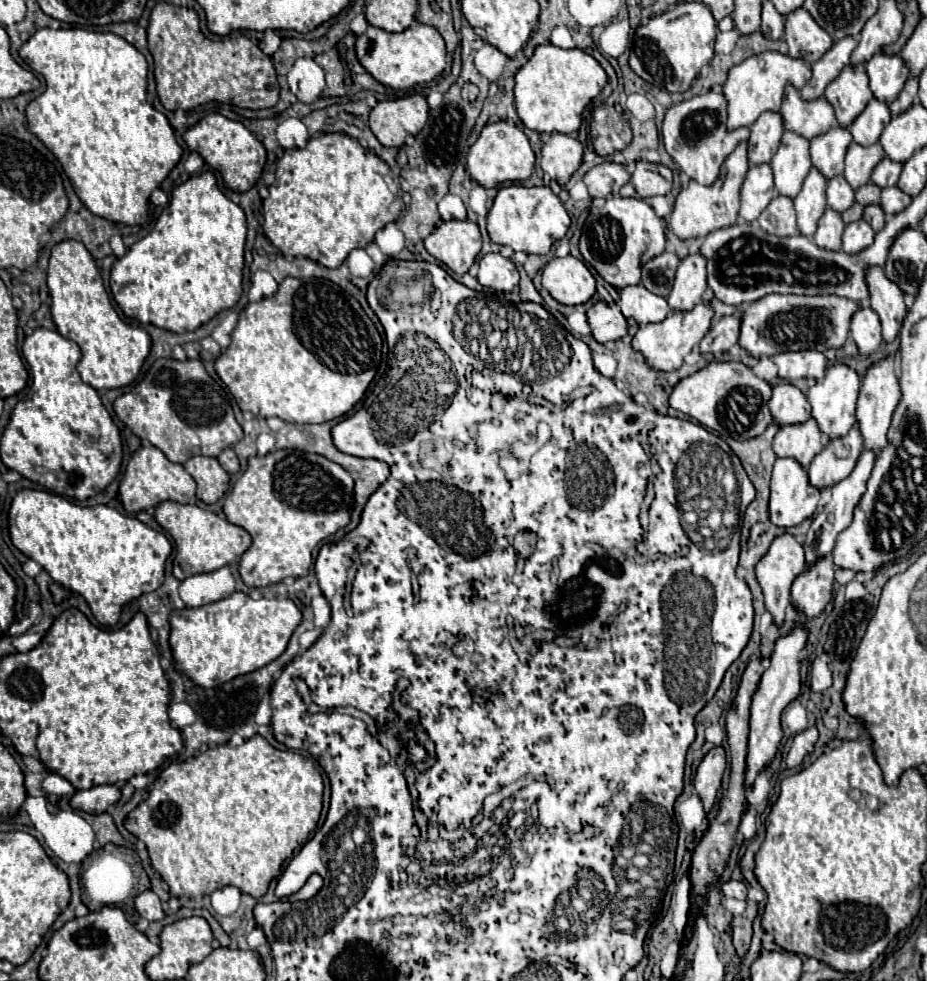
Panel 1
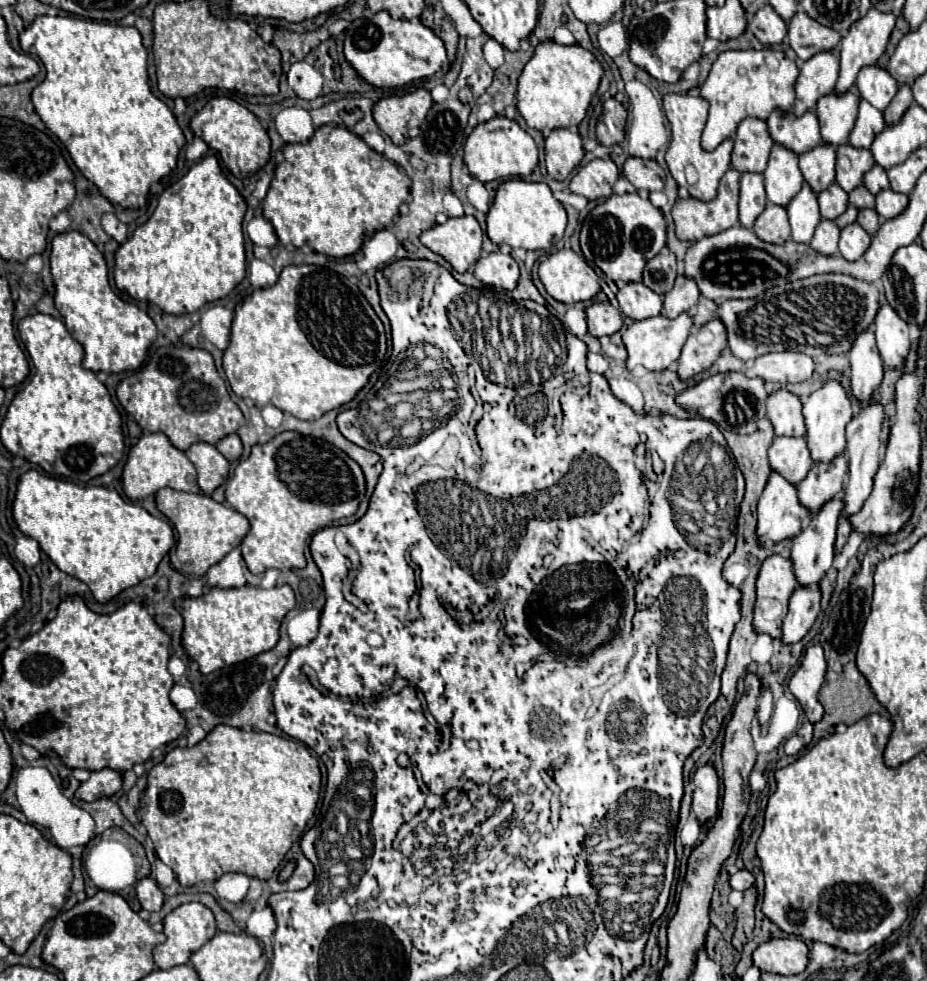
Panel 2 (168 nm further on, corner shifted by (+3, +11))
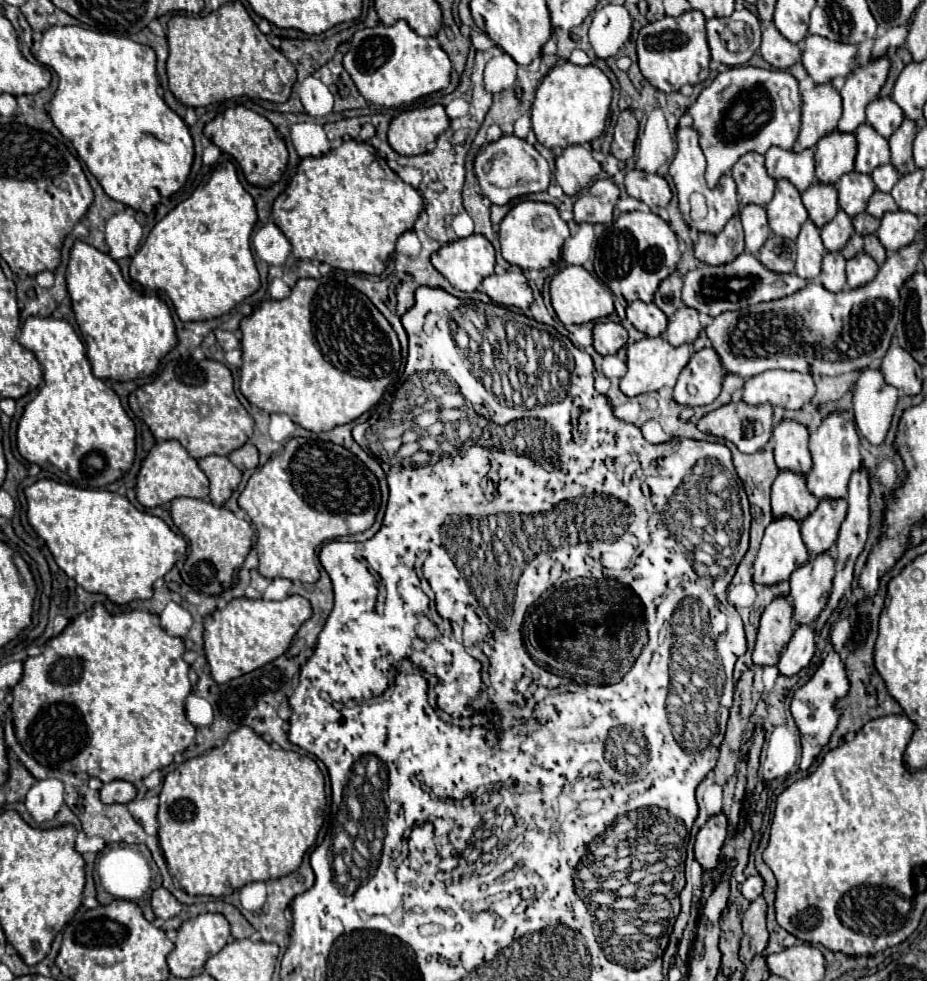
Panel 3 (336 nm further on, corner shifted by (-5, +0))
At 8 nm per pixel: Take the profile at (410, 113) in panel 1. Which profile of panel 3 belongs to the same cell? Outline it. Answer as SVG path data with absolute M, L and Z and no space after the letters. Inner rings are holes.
M443 105L419 107L397 115L387 131L389 145L399 155L421 155L425 145L435 141L449 127L449 117Z

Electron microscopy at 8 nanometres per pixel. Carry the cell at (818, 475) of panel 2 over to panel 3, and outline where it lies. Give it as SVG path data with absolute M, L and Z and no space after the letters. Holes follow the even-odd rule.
M821 499L817 509L809 513L801 523L803 541L809 553L823 553L835 545L839 527L847 513L845 499Z

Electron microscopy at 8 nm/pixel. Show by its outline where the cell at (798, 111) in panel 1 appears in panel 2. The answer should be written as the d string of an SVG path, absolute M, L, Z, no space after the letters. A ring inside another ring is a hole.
M813 110L799 118L783 118L779 112L773 112L767 118L767 132L771 134L773 144L783 146L785 150L791 150L795 154L805 154L821 142L819 122Z

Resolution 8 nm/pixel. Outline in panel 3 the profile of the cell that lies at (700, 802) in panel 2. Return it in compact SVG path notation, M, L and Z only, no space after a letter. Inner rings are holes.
M723 813L711 815L707 823L699 829L695 841L695 859L703 869L713 869L719 861L721 847L727 835L727 817Z

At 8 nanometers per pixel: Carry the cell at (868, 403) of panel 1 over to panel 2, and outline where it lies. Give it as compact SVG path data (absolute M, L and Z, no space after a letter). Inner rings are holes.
M873 402L869 406L863 406L859 416L853 418L847 424L847 450L845 450L845 456L847 456L847 462L849 462L849 480L847 480L847 484L843 488L843 504L845 506L843 506L843 512L839 516L839 528L837 528L837 540L835 540L837 554L843 550L843 546L847 544L849 534L853 532L853 526L851 526L849 518L861 510L863 502L871 494L873 476L875 476L875 470L879 470L879 452L881 452L879 432L881 432L883 416L885 416L885 410L881 408L881 404Z

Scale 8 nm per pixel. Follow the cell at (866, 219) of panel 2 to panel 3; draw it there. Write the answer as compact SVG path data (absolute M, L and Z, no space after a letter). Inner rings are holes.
M867 235L865 237L865 253L869 253L877 261L877 265L883 265L883 261L885 261L885 247L877 239L877 235Z

